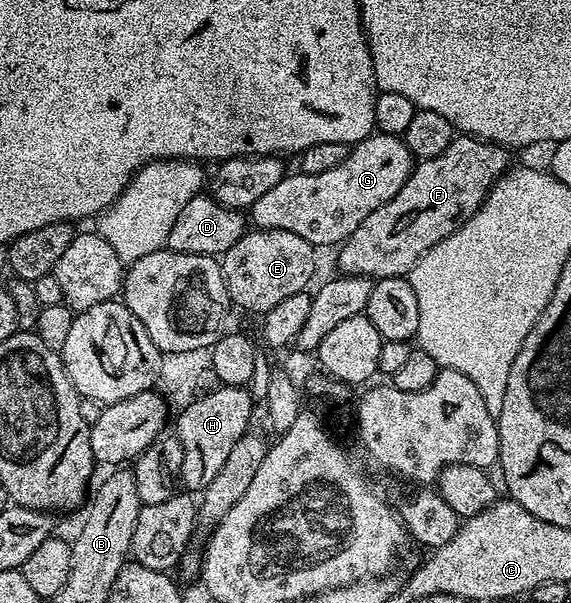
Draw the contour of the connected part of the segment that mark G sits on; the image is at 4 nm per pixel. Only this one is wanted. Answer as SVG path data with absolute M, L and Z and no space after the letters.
M371 134L363 141L352 144L346 159L331 169L320 171L314 175L286 174L285 178L279 181L279 185L267 189L267 193L263 193L263 197L259 197L259 201L253 203L251 208L252 226L257 229L287 229L291 233L295 233L295 237L303 237L303 241L313 244L317 249L329 247L332 243L340 245L345 242L347 236L355 233L355 229L359 229L359 225L363 225L365 218L371 217L371 213L375 213L375 209L379 209L379 205L391 201L391 197L395 197L395 193L399 193L399 189L403 189L414 166L414 157L407 149L402 136Z

